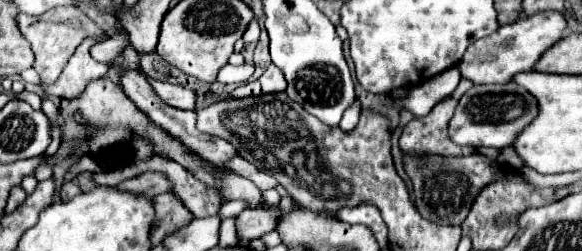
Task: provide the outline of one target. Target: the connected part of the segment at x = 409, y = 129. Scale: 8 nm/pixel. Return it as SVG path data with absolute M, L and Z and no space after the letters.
M443 99L431 109L429 115L405 125L399 139L401 151L409 157L473 155L477 151L473 145L457 145L447 135L447 127L457 103L457 99Z

